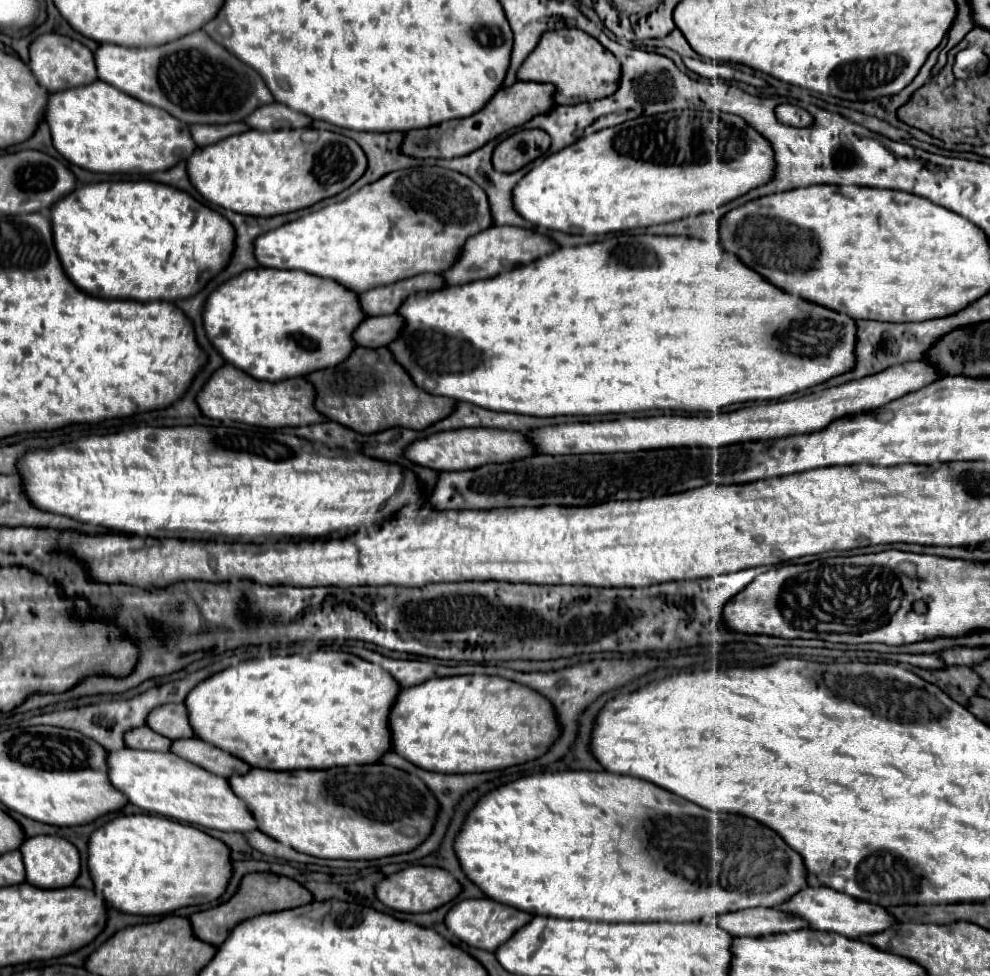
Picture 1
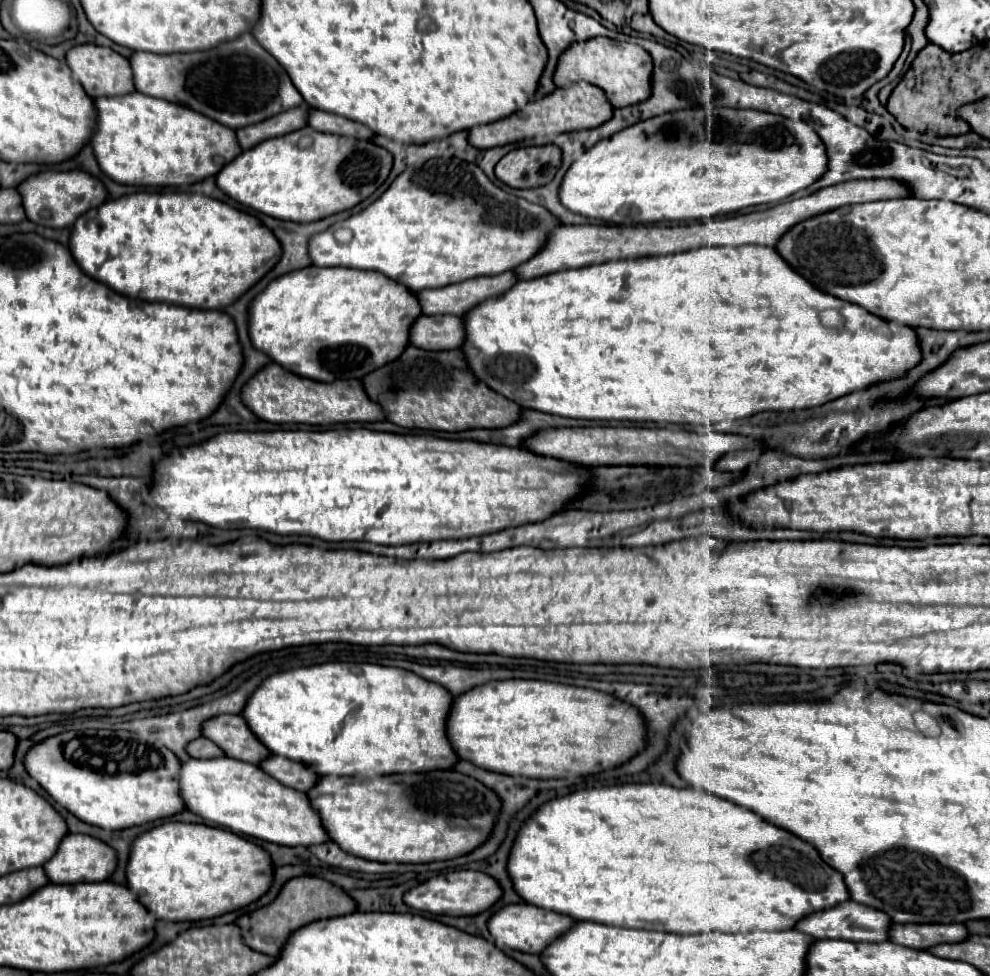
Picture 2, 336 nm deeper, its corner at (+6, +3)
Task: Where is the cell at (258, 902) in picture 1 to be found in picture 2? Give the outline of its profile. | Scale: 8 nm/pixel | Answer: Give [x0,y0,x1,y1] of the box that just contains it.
[237,876,357,956]

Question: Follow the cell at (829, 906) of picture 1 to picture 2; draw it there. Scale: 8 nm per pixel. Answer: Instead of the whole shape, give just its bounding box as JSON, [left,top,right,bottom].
[891,924,969,950]

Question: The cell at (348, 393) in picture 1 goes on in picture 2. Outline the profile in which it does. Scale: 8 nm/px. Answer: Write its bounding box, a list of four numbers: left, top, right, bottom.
[363,346,523,432]

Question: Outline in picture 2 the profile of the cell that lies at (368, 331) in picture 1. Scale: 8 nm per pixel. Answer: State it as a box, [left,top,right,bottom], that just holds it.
[411,316,465,350]

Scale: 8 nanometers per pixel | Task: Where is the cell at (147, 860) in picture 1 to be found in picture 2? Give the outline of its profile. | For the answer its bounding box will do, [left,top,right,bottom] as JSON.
[127,822,273,922]

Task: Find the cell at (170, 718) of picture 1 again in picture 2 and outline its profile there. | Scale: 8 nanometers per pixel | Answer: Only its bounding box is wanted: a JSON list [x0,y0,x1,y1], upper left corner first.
[203,716,271,764]

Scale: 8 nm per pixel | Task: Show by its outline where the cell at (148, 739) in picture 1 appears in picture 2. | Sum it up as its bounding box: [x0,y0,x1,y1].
[187,738,225,758]

